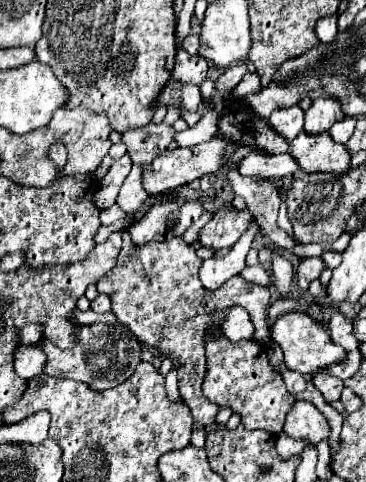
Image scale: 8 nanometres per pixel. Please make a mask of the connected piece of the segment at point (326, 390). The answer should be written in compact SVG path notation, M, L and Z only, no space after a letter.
M320 368L320 372L316 372L316 376L312 376L312 382L328 402L338 400L340 394L342 394L342 388L344 388L344 382L330 376L326 368Z

